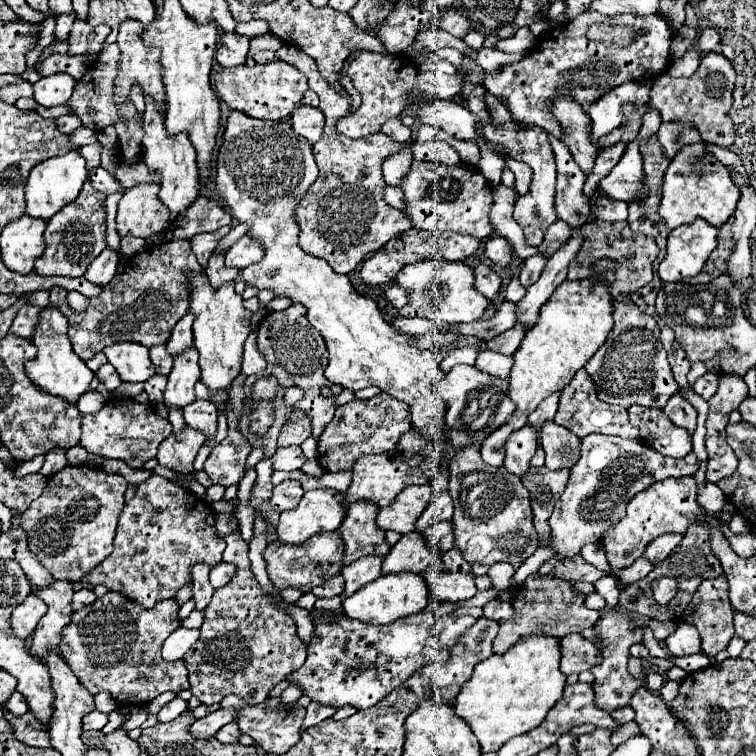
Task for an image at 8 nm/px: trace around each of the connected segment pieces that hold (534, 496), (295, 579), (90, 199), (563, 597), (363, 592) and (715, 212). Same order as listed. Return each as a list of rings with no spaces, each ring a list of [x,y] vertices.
[[[531,466],[529,472],[525,472],[525,476],[521,478],[525,488],[531,492],[531,508],[533,508],[533,522],[539,534],[539,542],[541,546],[545,546],[545,540],[549,540],[549,516],[553,512],[555,502],[561,498],[567,482],[569,482],[569,470],[557,470],[551,472],[549,468],[541,466],[535,468]]]
[[[333,531],[315,535],[301,546],[287,546],[279,540],[273,540],[267,544],[263,558],[267,562],[269,580],[275,588],[299,588],[303,594],[307,594],[343,570],[343,554],[344,543],[339,533]]]
[[[87,180],[77,200],[49,220],[45,230],[45,252],[35,264],[35,274],[79,278],[105,248],[105,194],[97,192]]]
[[[535,572],[521,584],[521,590],[525,592],[523,598],[513,598],[515,614],[509,618],[509,622],[501,622],[499,634],[493,642],[493,652],[497,654],[507,652],[519,638],[535,630],[545,630],[549,636],[561,638],[573,632],[583,632],[585,628],[593,628],[593,624],[601,616],[601,612],[589,610],[585,606],[585,594],[575,592],[571,582],[567,580],[557,580],[553,576],[537,576]]]
[[[399,572],[399,574],[383,574],[375,582],[369,582],[363,588],[359,588],[357,594],[345,598],[343,612],[349,618],[367,624],[389,624],[393,620],[421,612],[427,604],[429,604],[429,588],[425,584],[425,578],[415,572]]]
[[[703,144],[683,146],[681,152],[671,160],[663,180],[663,200],[659,214],[671,230],[683,224],[691,224],[695,218],[707,220],[711,226],[725,224],[739,202],[739,188],[733,184],[729,170],[709,152]]]

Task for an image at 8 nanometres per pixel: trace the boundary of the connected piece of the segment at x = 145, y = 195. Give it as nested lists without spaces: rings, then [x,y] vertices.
[[[139,184],[123,194],[117,210],[119,236],[149,238],[159,230],[165,230],[169,212],[157,198],[157,184]]]

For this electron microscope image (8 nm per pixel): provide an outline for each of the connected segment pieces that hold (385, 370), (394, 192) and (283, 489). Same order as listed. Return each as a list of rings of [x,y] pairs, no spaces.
[[[231,112],[217,156],[215,184],[231,216],[239,222],[251,222],[253,228],[249,230],[249,236],[261,240],[265,250],[263,260],[247,266],[241,276],[249,286],[269,288],[275,296],[287,296],[307,308],[311,326],[321,332],[329,348],[329,366],[325,376],[331,384],[353,392],[365,386],[377,386],[381,392],[407,402],[413,426],[435,444],[439,454],[443,454],[447,446],[447,404],[437,392],[437,380],[443,376],[441,360],[449,350],[417,350],[409,336],[395,334],[395,328],[383,320],[371,298],[355,292],[347,276],[335,274],[325,260],[313,258],[301,250],[295,206],[317,176],[319,168],[313,158],[311,144],[303,136],[295,134],[291,124],[255,120],[243,112]]]
[[[387,186],[387,188],[385,188],[385,202],[391,204],[393,208],[397,208],[397,210],[405,210],[405,198],[403,198],[401,188]]]
[[[285,480],[281,484],[277,484],[273,488],[273,496],[271,496],[271,508],[277,512],[285,512],[291,510],[299,504],[299,500],[303,498],[303,488],[301,482],[297,480]]]

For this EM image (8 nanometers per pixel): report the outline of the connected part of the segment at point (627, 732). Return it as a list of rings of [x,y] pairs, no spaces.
[[[635,722],[623,724],[623,726],[619,726],[619,728],[617,728],[617,732],[613,732],[613,736],[611,736],[611,742],[613,742],[615,746],[621,746],[623,742],[627,742],[627,738],[633,738],[633,736],[637,736],[637,732],[639,732],[639,726],[637,726]]]

